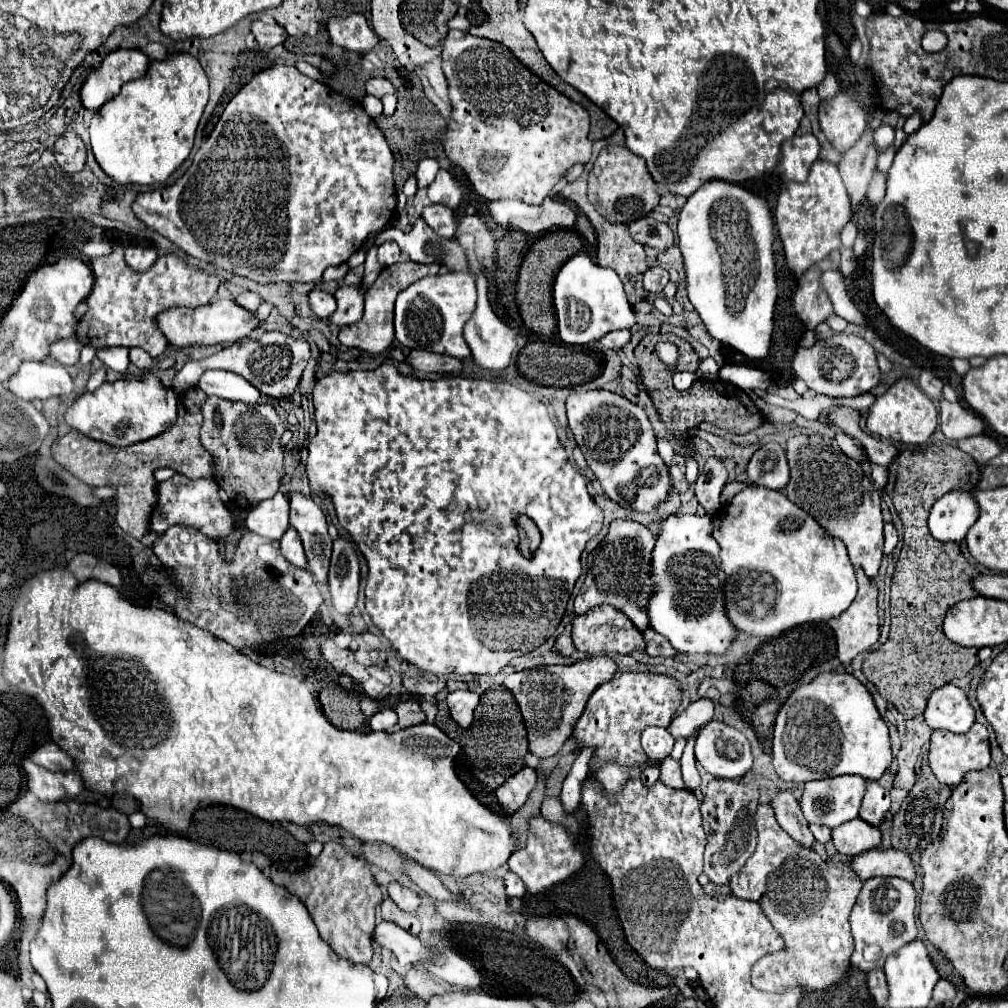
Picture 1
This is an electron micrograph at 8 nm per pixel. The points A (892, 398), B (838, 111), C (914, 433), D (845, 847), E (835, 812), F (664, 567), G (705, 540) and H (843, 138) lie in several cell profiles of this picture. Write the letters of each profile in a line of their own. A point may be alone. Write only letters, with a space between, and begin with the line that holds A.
A C
B H
D
E
F G

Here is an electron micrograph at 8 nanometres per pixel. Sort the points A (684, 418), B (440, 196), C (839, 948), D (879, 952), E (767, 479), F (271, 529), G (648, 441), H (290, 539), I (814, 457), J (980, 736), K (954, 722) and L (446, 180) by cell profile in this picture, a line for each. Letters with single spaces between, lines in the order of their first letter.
A
B L
C
D
E
F
G
H
I
J
K

